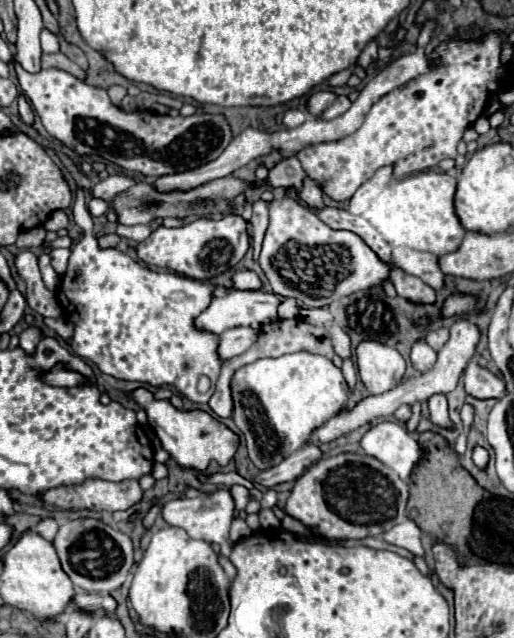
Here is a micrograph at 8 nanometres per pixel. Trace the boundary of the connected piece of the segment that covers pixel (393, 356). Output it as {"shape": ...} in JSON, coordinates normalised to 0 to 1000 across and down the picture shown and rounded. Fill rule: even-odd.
{"shape":[[[704,536],[704,542],[693,545],[693,558],[696,558],[696,586],[720,618],[747,618],[770,608],[790,583],[790,567],[782,555],[770,545],[743,542],[739,536]]]}

